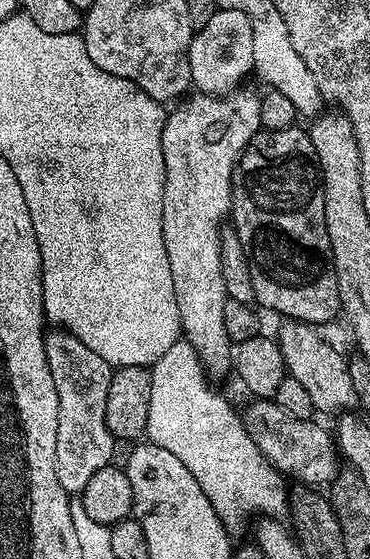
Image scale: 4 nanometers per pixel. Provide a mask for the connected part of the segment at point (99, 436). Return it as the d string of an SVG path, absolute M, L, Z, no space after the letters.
M61 330L46 332L44 354L48 354L48 370L52 370L52 383L56 385L56 398L58 399L56 462L54 463L56 478L65 492L80 494L84 490L84 486L88 486L92 474L96 474L96 470L100 470L105 464L109 464L115 459L116 441L106 425L106 403L108 402L108 386L112 369L108 362L104 362L104 358L100 358L100 354L92 354L92 350L88 350L88 346L84 346L84 342L80 342L80 338Z

